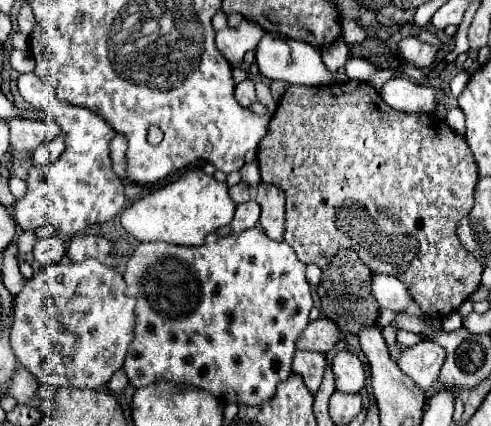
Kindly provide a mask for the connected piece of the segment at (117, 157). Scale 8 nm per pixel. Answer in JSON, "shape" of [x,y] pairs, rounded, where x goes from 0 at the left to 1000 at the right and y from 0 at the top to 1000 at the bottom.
{"shape":[[[232,315],[228,333],[224,333],[224,357],[228,357],[228,390],[232,390],[236,408],[244,418],[253,418],[253,394],[257,394],[257,376],[253,376],[257,324],[248,315]]]}

